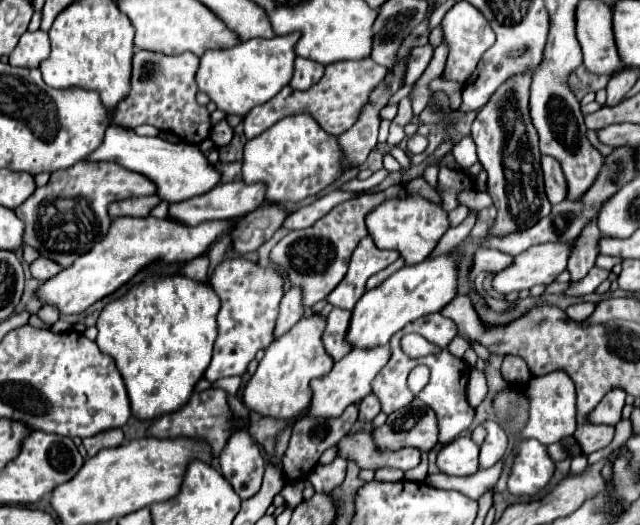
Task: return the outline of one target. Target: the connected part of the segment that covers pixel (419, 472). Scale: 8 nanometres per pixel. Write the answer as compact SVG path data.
M421 451L421 462L419 466L405 472L405 480L422 482L428 474L428 452Z

